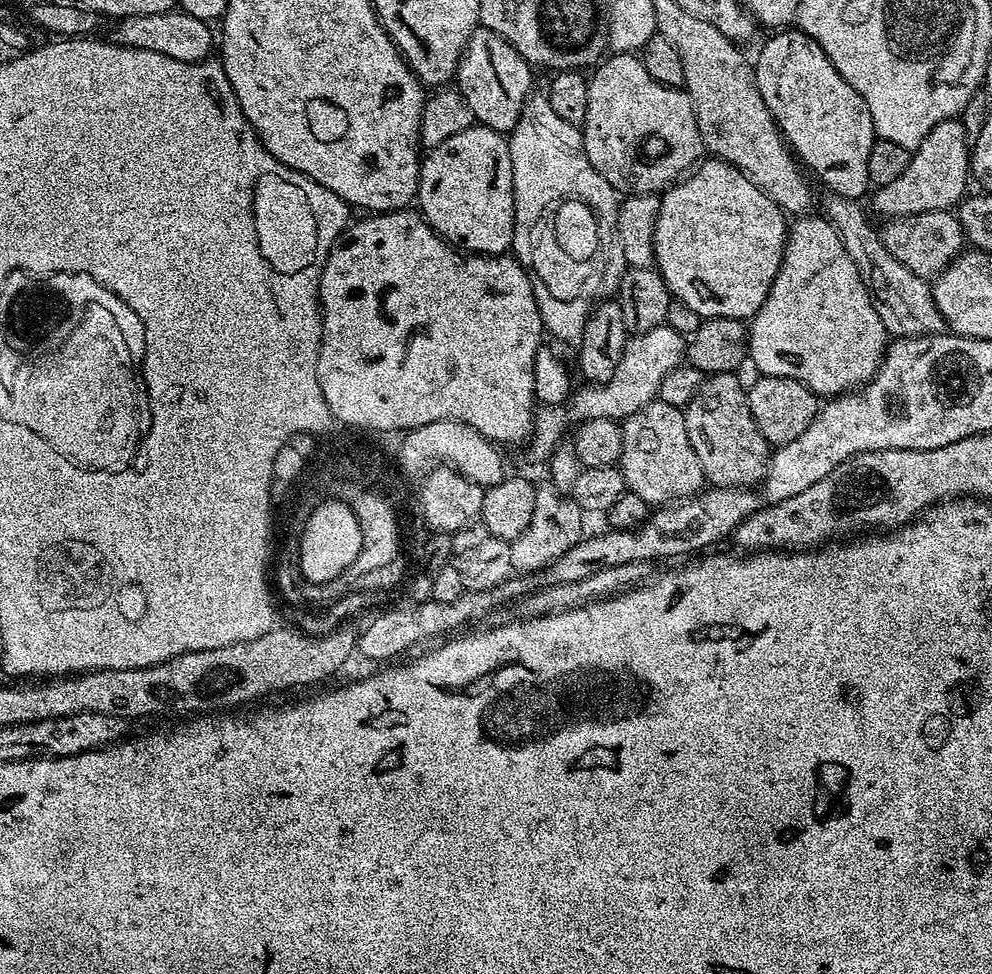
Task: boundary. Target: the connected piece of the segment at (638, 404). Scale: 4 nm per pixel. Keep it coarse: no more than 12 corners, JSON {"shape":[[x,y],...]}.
{"shape":[[629,335],[614,374],[571,393],[573,421],[623,422],[660,394],[686,340]]}

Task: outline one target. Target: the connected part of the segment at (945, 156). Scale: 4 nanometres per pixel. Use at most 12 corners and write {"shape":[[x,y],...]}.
{"shape":[[938,122],[905,172],[871,193],[895,218],[952,210],[970,185],[970,132]]}

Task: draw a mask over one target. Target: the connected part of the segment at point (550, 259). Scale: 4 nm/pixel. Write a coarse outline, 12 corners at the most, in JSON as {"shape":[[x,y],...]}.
{"shape":[[529,95],[507,133],[511,255],[575,345],[625,262],[584,133]]}

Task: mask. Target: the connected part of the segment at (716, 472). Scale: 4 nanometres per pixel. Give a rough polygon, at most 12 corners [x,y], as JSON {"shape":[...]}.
{"shape":[[732,372],[683,409],[705,481],[751,488],[770,445]]}

